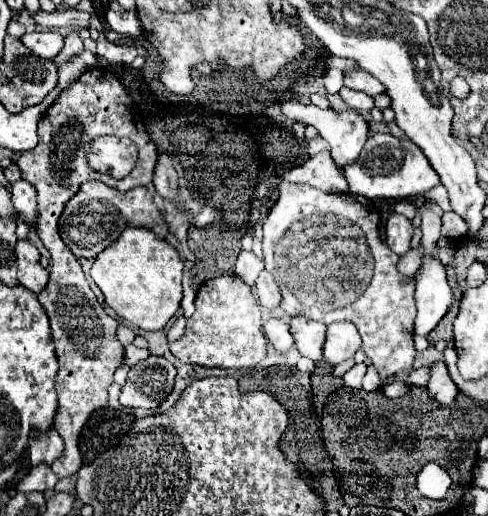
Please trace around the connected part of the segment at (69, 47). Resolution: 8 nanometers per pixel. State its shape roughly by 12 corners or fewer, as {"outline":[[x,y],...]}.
{"outline":[[79,34],[65,38],[65,48],[53,58],[57,66],[83,52]]}

